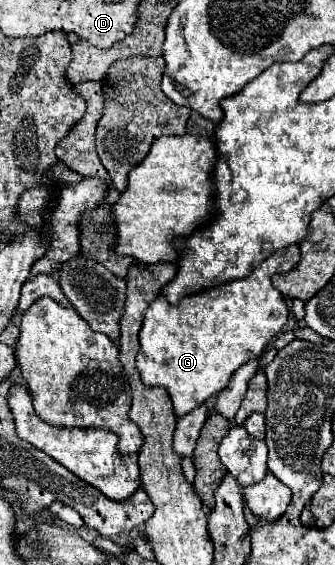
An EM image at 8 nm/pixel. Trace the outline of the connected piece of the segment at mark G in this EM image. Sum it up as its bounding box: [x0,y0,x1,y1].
[136,244,300,416]

